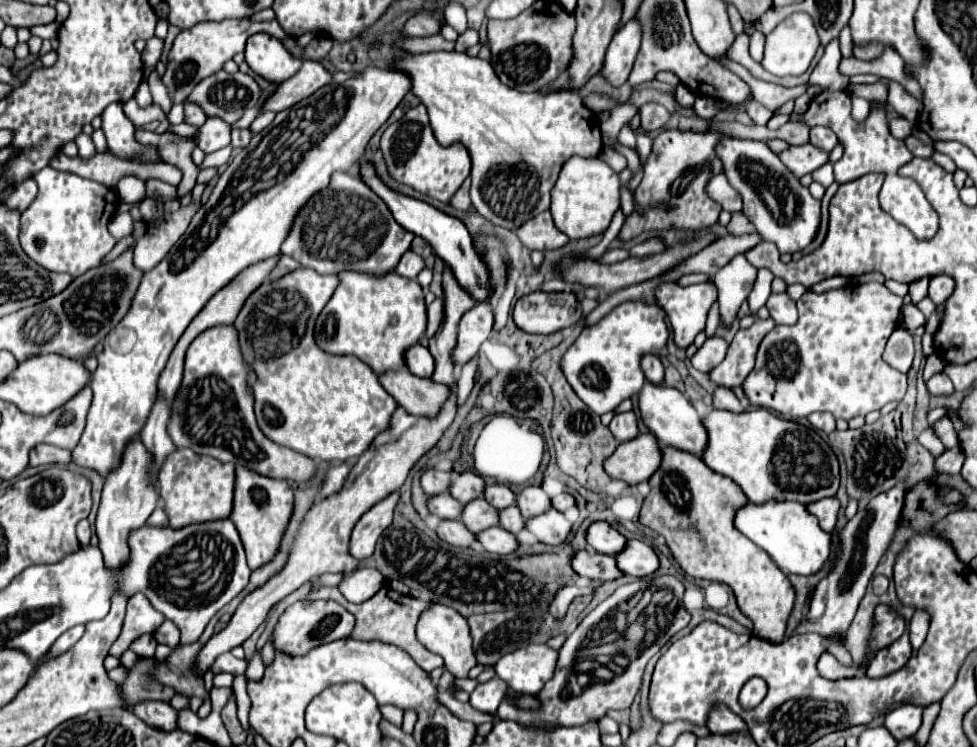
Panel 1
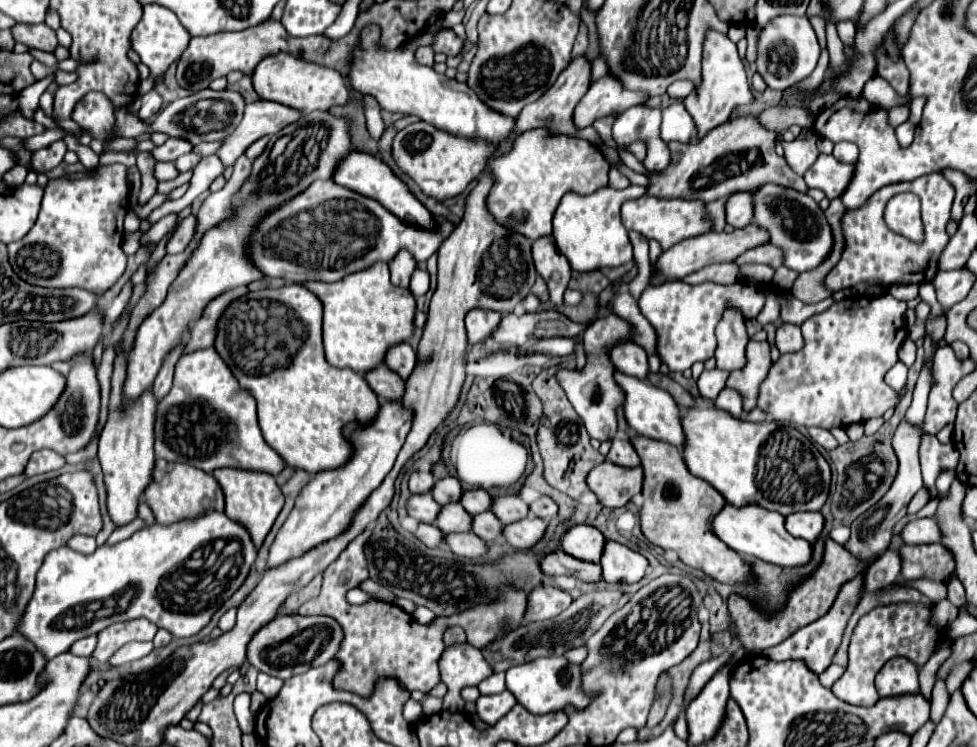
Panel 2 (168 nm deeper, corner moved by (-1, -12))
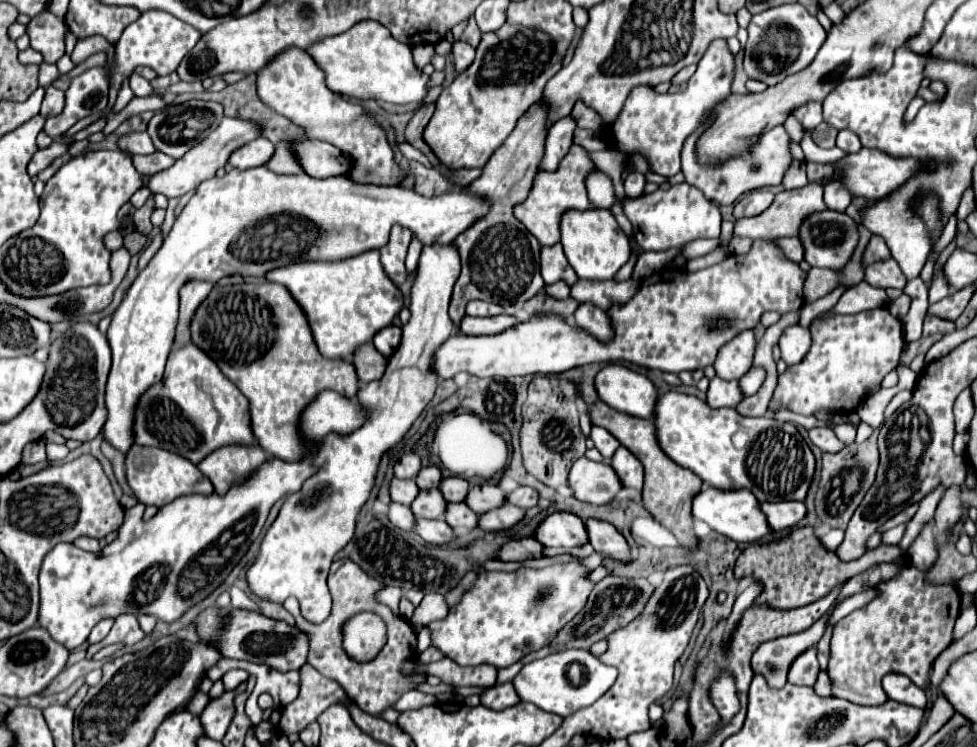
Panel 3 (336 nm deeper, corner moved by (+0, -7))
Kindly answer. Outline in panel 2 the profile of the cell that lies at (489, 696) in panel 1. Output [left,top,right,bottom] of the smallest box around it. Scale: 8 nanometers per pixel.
[476,691,516,725]

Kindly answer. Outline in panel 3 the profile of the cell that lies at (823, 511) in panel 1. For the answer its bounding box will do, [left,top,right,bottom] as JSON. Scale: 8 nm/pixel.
[759,502,805,532]

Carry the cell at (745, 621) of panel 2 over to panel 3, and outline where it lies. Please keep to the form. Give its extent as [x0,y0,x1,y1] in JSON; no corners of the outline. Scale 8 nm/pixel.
[735,526,905,610]

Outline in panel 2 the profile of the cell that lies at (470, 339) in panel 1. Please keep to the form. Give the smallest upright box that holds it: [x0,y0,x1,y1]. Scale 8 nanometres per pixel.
[466,309,500,345]

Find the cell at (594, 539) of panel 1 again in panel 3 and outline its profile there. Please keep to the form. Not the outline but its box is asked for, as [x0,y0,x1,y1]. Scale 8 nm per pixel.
[533,512,587,546]

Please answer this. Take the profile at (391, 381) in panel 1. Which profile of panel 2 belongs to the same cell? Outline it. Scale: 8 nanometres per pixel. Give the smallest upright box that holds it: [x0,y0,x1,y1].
[366,367,406,401]

